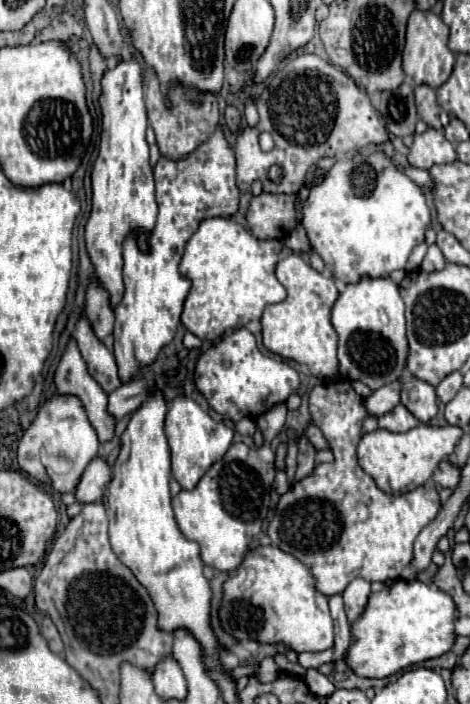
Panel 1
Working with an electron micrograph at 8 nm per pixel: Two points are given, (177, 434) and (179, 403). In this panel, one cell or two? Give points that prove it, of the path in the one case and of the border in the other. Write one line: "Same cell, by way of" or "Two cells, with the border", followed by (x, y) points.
Same cell, by way of (170, 425)

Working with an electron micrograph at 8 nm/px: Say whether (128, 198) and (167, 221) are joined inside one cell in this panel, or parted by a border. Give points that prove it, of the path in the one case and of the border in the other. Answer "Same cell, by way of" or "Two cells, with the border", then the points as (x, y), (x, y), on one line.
Two cells, with the border (148, 242), (149, 234), (152, 234), (152, 231), (154, 230), (157, 221), (157, 201), (155, 198), (155, 182)

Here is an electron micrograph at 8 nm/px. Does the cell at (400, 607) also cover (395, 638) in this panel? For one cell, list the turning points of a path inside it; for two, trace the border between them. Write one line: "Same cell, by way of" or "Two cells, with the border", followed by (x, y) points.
Same cell, by way of (400, 623)

